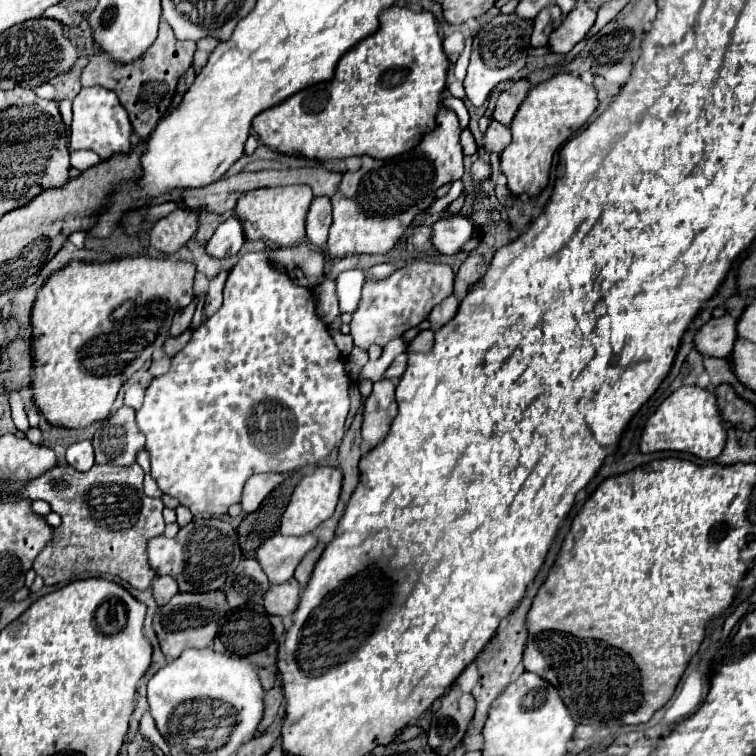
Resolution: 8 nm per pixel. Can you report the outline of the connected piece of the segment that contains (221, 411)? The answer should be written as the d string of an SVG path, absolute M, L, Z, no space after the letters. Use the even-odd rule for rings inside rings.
M244 253L226 279L224 303L222 303L220 311L216 315L208 317L198 329L192 331L188 345L172 359L170 371L152 381L152 385L146 391L144 407L136 413L138 427L146 435L146 449L150 451L150 459L152 459L150 475L154 477L154 481L158 483L162 493L176 497L180 501L180 505L188 507L194 515L198 515L198 513L224 515L230 505L240 503L242 487L252 475L256 475L256 473L290 473L304 465L318 463L320 459L328 457L334 447L340 445L340 441L344 437L344 421L346 421L346 415L350 409L348 385L350 385L350 379L346 373L346 363L344 363L340 351L336 349L326 325L322 323L322 319L316 313L316 303L314 303L312 291L306 287L294 285L294 281L284 271L278 271L274 265L268 263L266 253ZM278 431L282 431L282 441L276 435ZM268 435L276 435L274 445L264 445L266 443L264 437L268 437Z

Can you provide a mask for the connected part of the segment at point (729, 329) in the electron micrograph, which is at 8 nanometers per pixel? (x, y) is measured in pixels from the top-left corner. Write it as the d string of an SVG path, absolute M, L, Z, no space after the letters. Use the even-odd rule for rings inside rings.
M732 315L710 319L694 335L694 347L700 355L720 357L720 359L730 357L734 341L736 341L736 319Z

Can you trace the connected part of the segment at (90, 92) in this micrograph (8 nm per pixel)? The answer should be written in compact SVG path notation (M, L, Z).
M88 87L74 99L74 119L70 129L70 149L90 149L100 155L102 161L118 153L132 151L132 125L128 113L120 105L116 93L104 87Z

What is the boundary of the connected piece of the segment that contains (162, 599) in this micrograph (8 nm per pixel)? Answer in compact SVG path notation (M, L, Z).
M156 577L152 583L152 595L156 603L162 607L178 593L178 583L172 577Z

